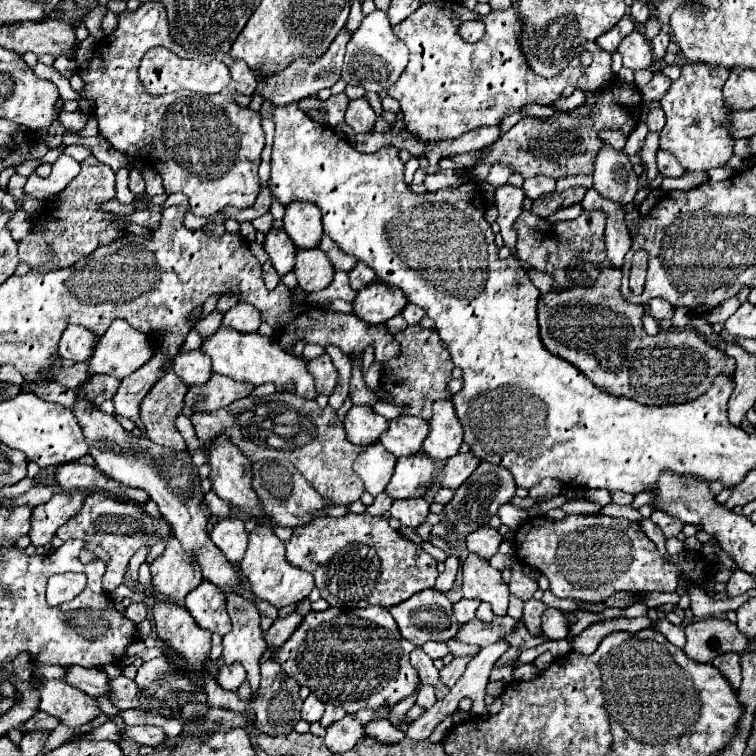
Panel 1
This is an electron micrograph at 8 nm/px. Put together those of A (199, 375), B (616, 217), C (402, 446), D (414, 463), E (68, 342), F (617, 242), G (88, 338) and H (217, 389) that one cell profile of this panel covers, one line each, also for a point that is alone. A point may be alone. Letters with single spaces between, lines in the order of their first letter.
A
B F
C
D
E G
H

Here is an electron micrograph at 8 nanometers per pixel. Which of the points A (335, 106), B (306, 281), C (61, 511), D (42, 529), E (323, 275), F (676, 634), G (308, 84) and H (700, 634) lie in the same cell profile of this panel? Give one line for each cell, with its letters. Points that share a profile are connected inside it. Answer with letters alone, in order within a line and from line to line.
A
B E
C D
F
G
H

